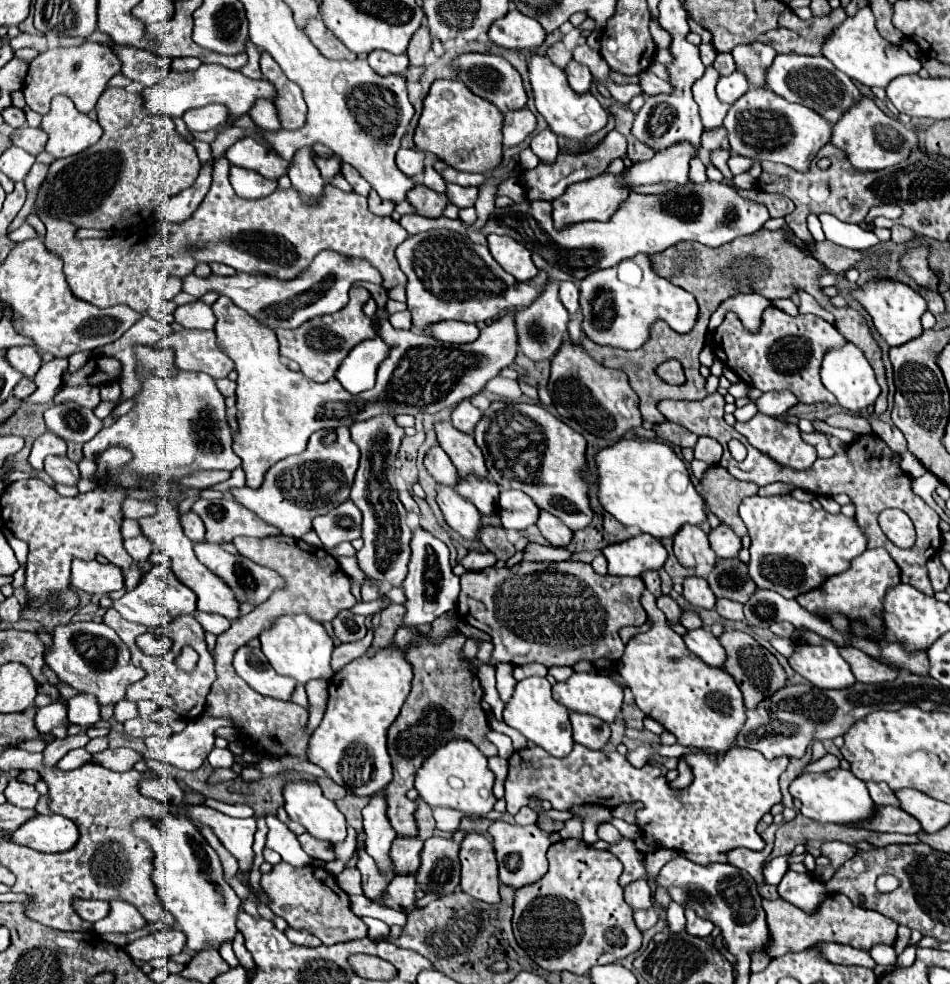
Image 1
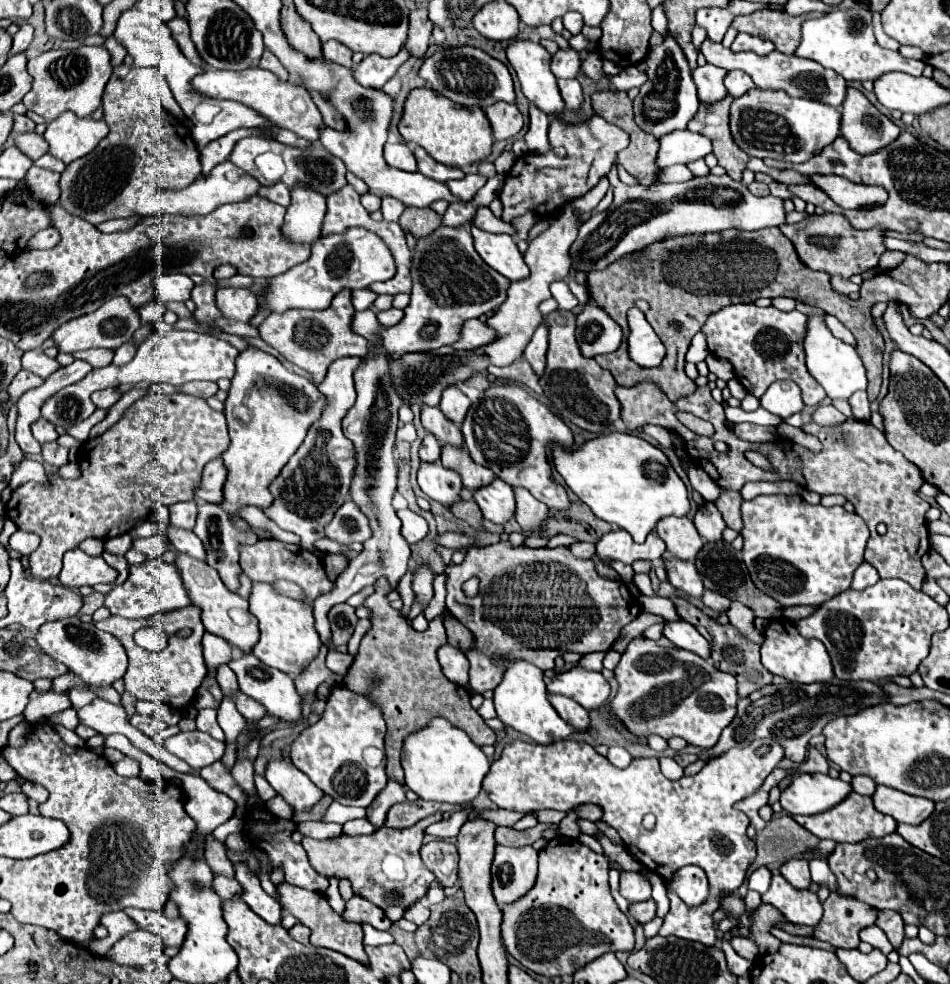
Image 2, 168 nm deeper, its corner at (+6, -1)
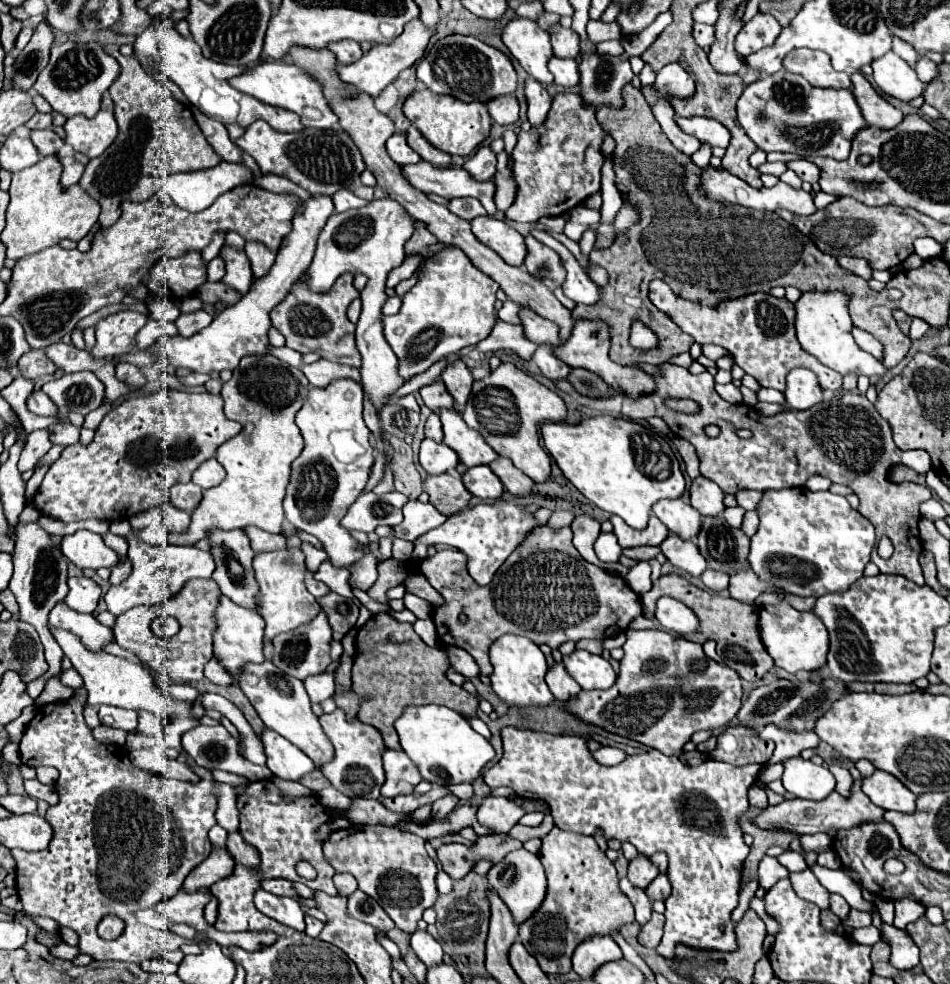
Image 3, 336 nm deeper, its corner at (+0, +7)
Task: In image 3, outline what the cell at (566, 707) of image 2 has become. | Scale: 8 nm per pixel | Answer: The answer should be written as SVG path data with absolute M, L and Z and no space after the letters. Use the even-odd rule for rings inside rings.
M554 662L546 672L546 684L556 700L566 702L570 696L576 696L580 692L578 682L568 676L562 662Z

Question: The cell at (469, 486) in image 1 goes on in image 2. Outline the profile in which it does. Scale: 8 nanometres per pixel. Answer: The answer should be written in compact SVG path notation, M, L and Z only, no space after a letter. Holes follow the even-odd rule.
M442 448L442 456L440 456L444 468L454 470L460 478L464 488L468 488L470 492L476 492L480 488L484 488L484 484L490 484L496 476L490 468L478 466L470 454L466 450L456 450L456 448Z

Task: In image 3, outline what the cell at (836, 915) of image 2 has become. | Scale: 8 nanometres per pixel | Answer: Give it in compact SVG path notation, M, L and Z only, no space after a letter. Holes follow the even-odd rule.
M830 894L830 910L832 910L840 920L844 920L844 918L848 916L850 906L848 906L848 902L846 902L842 896L838 896L838 894Z

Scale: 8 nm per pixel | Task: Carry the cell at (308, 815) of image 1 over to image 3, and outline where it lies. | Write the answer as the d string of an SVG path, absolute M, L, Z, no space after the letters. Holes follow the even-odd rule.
M264 728L260 734L260 740L264 744L264 754L268 758L268 768L274 776L280 776L284 780L298 780L300 776L314 770L314 764L300 748L296 748L292 742L282 738L278 732Z

